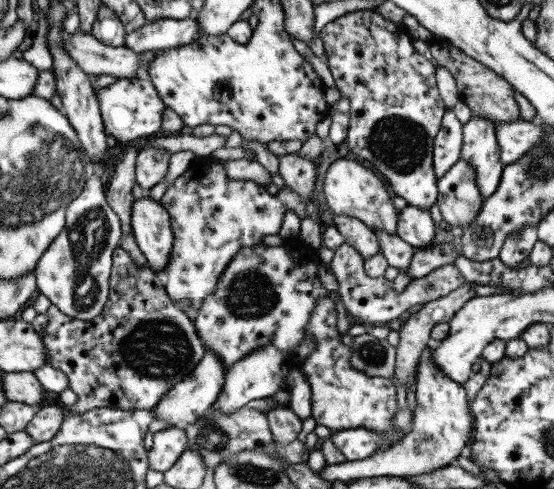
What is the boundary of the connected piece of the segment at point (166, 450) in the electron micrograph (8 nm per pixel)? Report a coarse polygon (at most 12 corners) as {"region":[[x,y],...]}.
{"region":[[182,428],[152,434],[145,452],[147,466],[164,473],[185,450]]}

